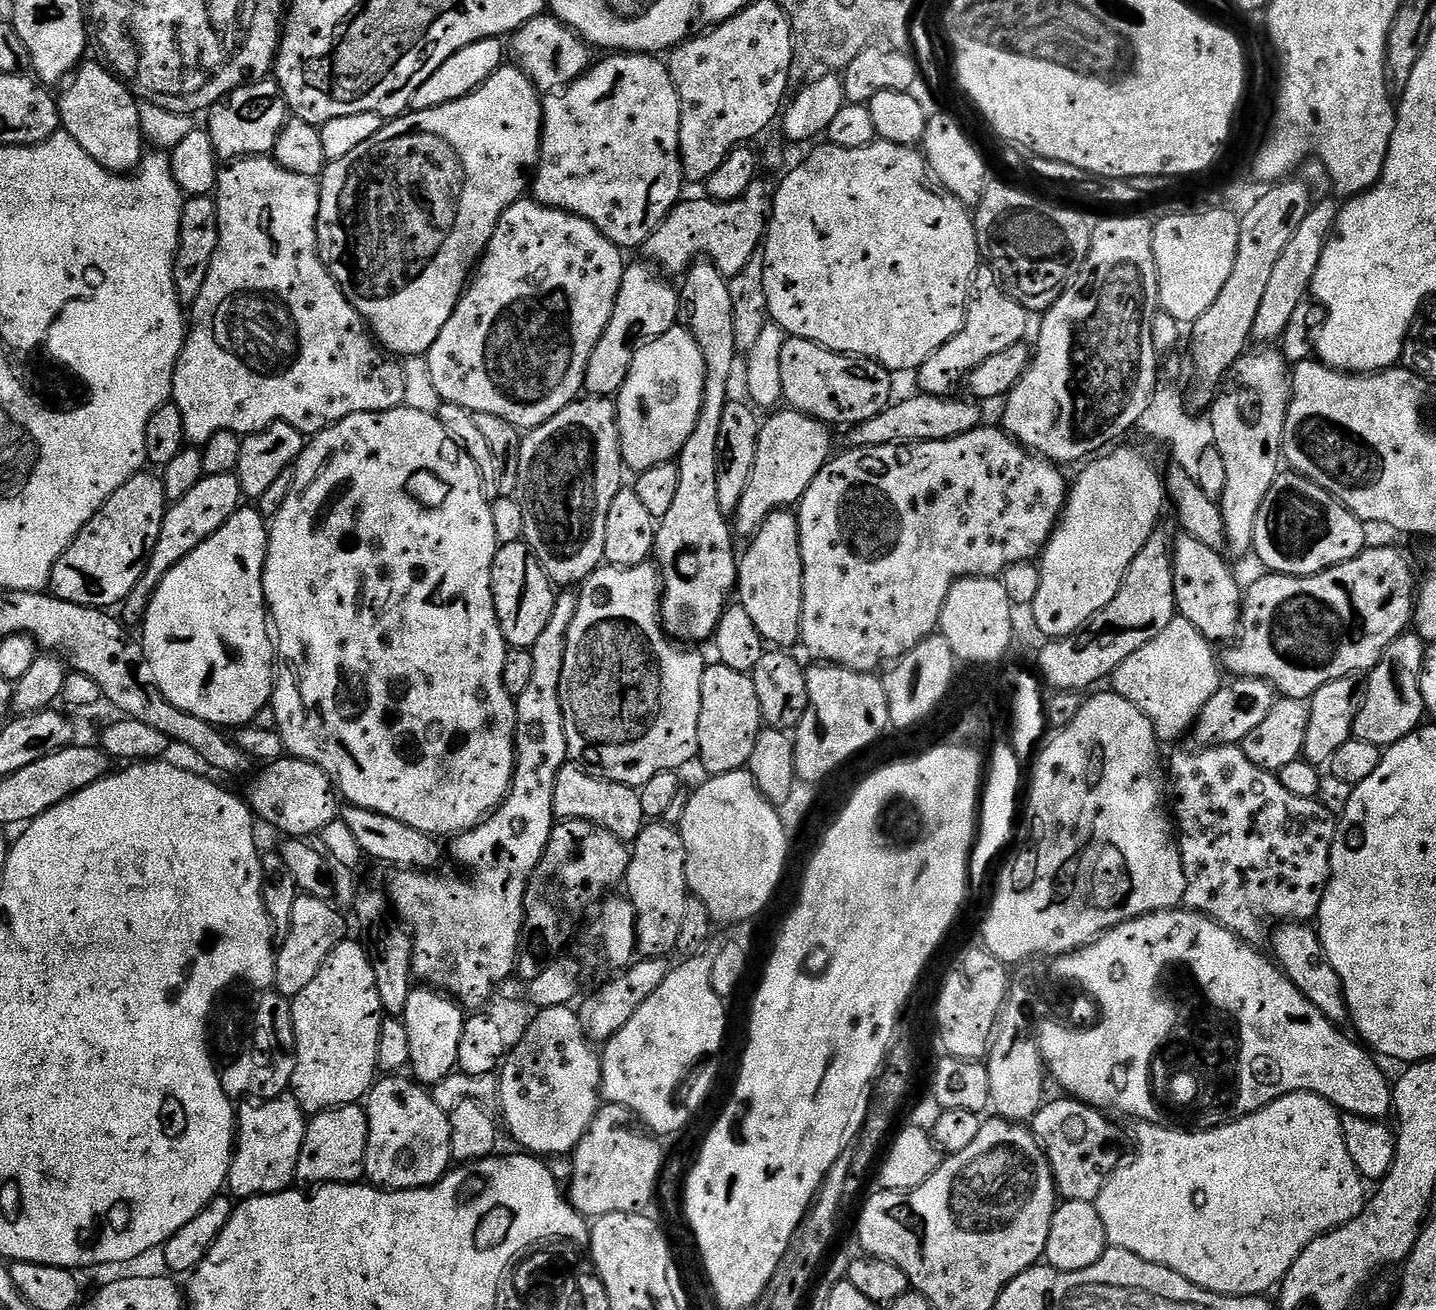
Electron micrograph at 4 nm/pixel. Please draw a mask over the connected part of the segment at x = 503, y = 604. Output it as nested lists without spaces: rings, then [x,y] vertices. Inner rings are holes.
[[[502,544],[496,549],[492,567],[492,593],[496,617],[509,648],[531,648],[538,642],[550,614],[554,614],[557,593],[538,558],[527,544]],[[553,591],[553,592],[552,592]]]

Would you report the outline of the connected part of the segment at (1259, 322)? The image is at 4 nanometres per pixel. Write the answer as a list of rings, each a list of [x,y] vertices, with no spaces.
[[[1329,198],[1313,203],[1306,218],[1302,218],[1302,223],[1298,225],[1298,230],[1294,230],[1290,242],[1286,242],[1286,250],[1282,250],[1282,255],[1278,257],[1278,263],[1270,273],[1262,302],[1258,305],[1258,315],[1254,317],[1252,340],[1258,342],[1257,345],[1268,346],[1279,341],[1286,326],[1290,326],[1290,318],[1294,318],[1294,310],[1298,310],[1298,306],[1302,306],[1309,299],[1314,270],[1318,270],[1318,262],[1322,262],[1322,250],[1336,226],[1338,204],[1334,200]]]

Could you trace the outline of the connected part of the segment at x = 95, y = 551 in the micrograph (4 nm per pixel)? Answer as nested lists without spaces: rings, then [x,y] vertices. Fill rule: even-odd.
[[[139,472],[127,480],[104,503],[102,510],[82,526],[74,542],[70,542],[62,558],[52,567],[51,595],[78,606],[101,610],[115,609],[115,604],[116,607],[123,605],[148,568],[166,511],[163,479],[159,475],[151,476],[150,472]]]

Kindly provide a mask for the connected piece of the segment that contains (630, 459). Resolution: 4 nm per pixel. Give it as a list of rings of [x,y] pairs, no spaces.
[[[675,327],[666,330],[658,338],[639,345],[630,362],[630,370],[626,380],[622,382],[616,401],[616,421],[620,435],[620,456],[624,460],[625,469],[639,474],[650,470],[656,464],[675,461],[682,446],[686,446],[686,438],[694,434],[694,426],[698,422],[698,414],[702,406],[702,390],[704,389],[704,363],[698,344],[685,328]]]

